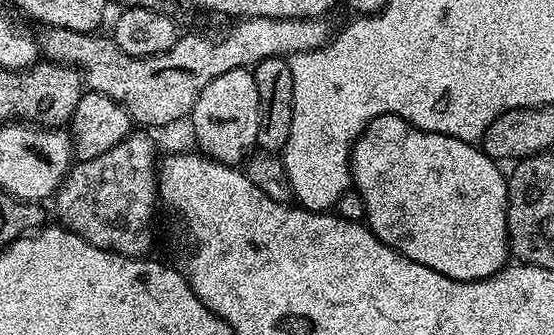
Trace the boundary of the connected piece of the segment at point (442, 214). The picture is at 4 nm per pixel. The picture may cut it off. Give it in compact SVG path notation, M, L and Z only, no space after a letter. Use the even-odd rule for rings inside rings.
M379 115L371 119L365 125L364 132L356 138L356 142L352 145L350 162L352 164L352 187L362 197L366 226L386 246L394 248L400 255L410 257L410 261L414 261L418 265L426 265L430 269L458 281L485 279L504 270L510 259L510 248L508 246L508 181L505 172L500 172L501 164L487 155L477 144L467 143L458 137L450 137L442 133L423 131L397 115Z

